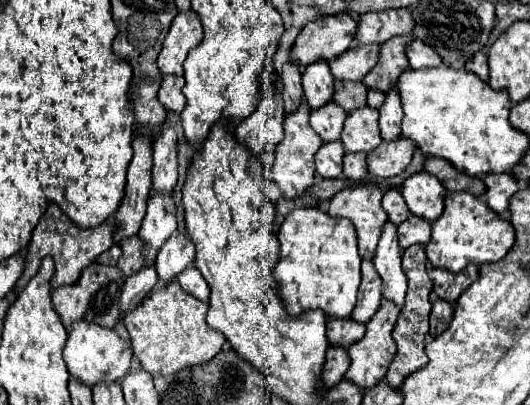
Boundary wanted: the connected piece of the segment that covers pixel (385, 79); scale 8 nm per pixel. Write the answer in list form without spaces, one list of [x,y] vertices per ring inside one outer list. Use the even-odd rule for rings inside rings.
[[[408,36],[408,38],[390,38],[388,42],[384,42],[384,44],[380,46],[378,64],[362,78],[362,82],[364,82],[364,86],[366,86],[368,90],[380,90],[380,92],[388,94],[388,90],[390,90],[392,84],[398,80],[398,76],[408,68],[408,58],[406,58],[406,54],[404,54],[404,46],[408,46],[410,40],[412,40],[412,36]]]

